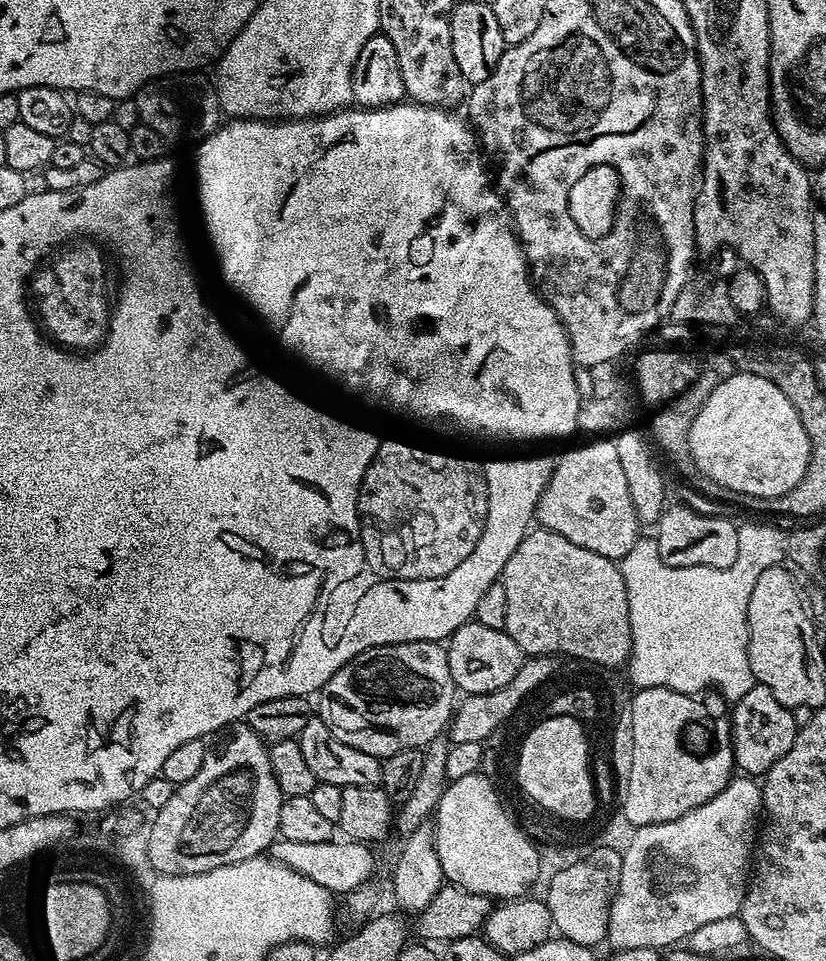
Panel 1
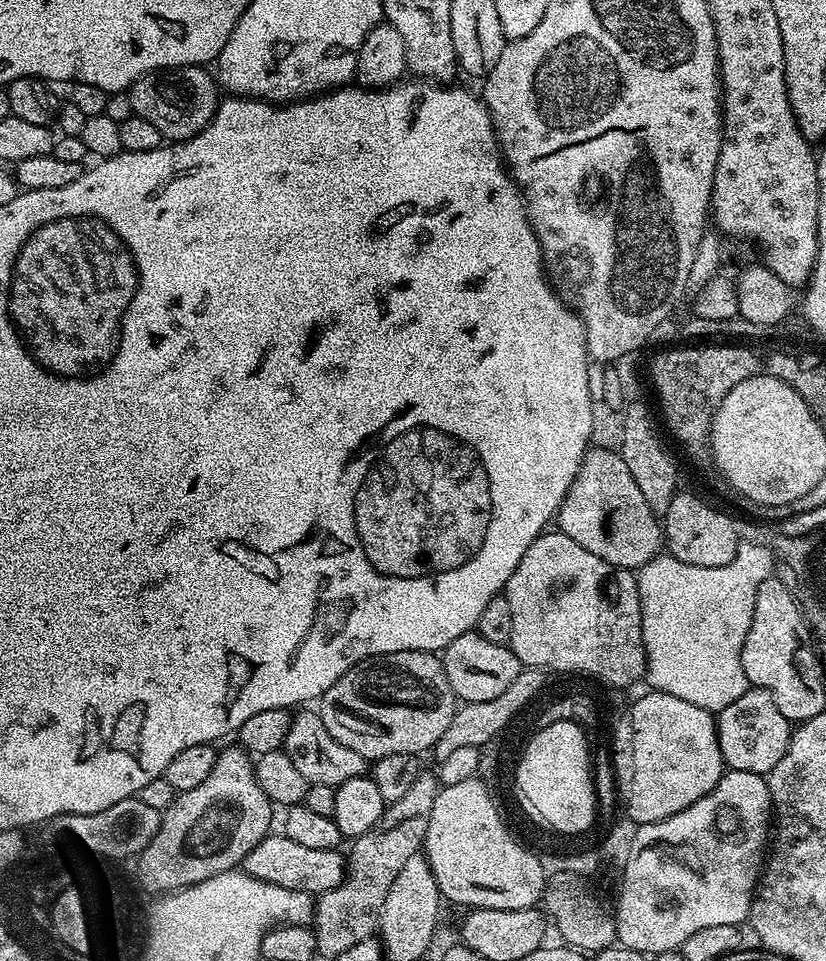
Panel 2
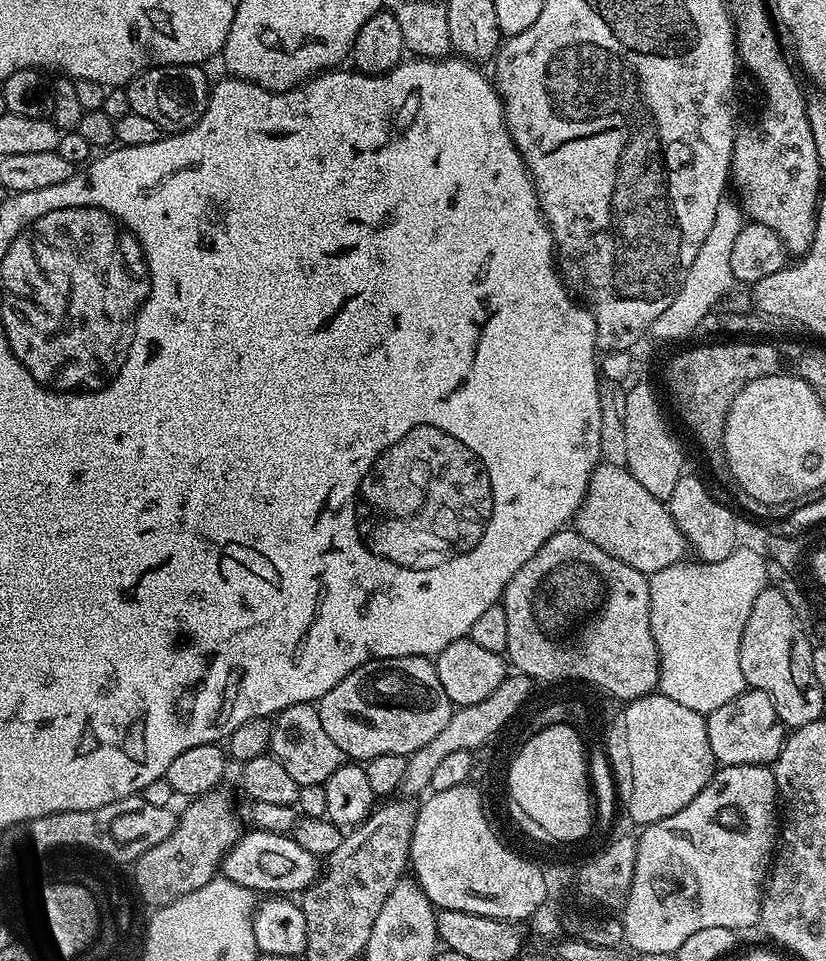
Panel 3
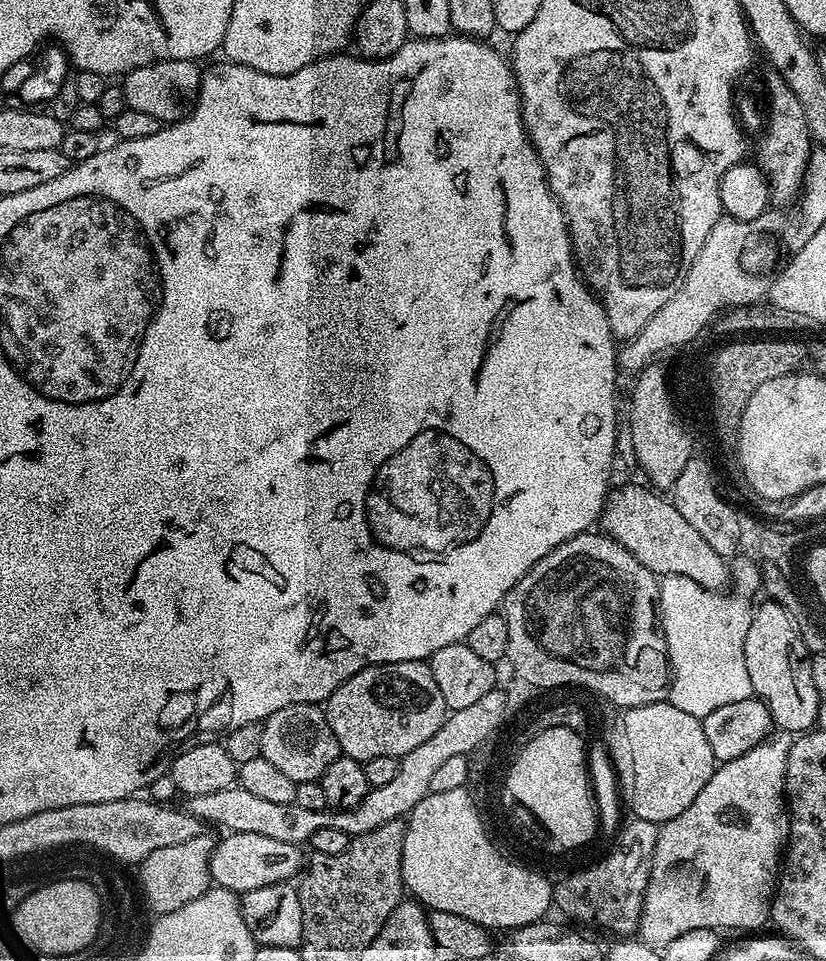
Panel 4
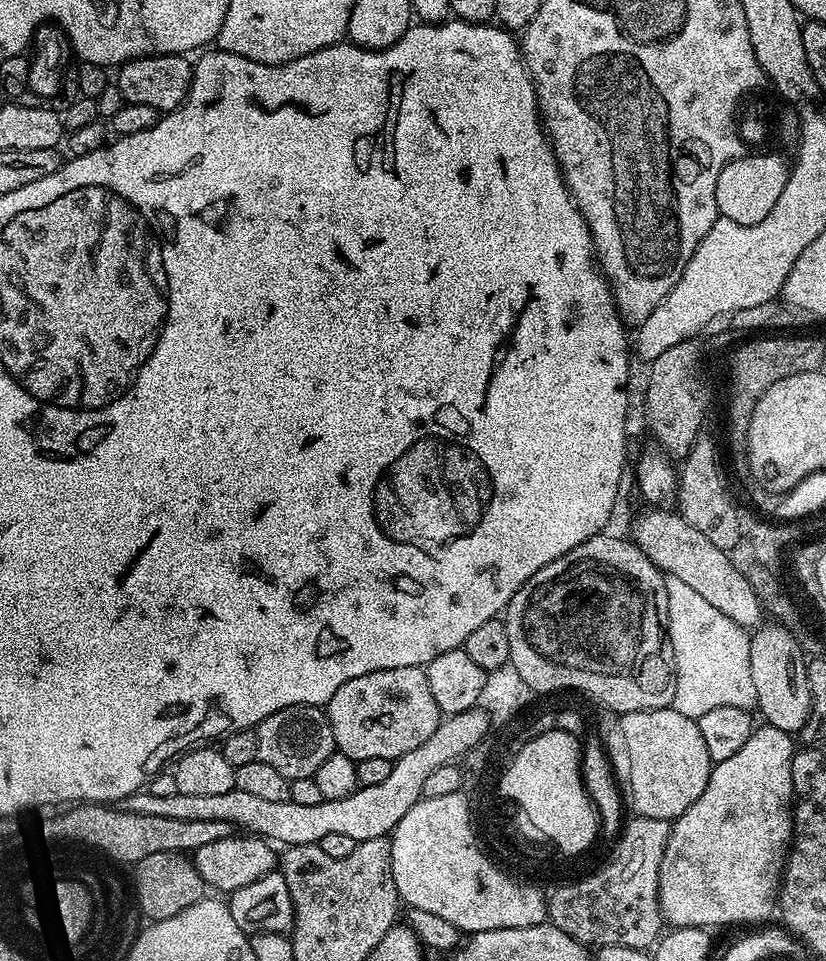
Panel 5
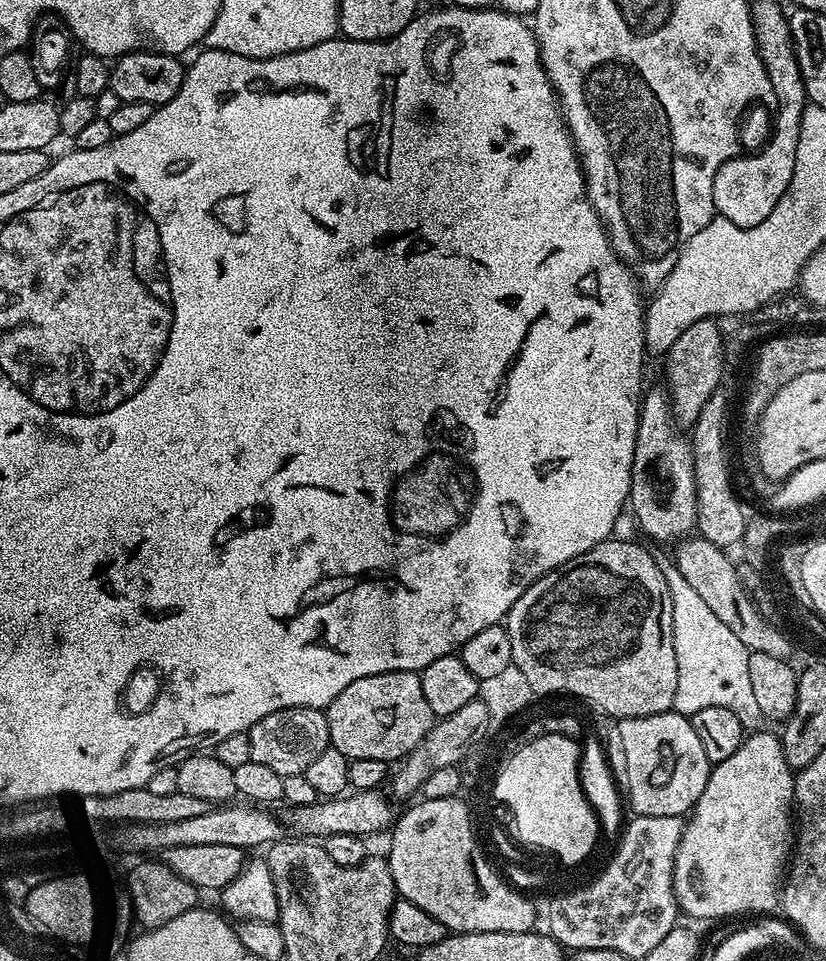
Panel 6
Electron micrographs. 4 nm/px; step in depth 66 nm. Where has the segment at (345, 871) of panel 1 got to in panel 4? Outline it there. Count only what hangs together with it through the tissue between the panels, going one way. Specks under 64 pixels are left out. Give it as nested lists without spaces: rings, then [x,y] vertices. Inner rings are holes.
[[[231,832],[221,835],[217,839],[214,850],[208,859],[208,872],[212,875],[212,884],[218,888],[225,888],[237,894],[243,894],[250,890],[258,890],[258,886],[270,886],[291,881],[301,871],[301,849],[290,842],[278,842],[277,839],[266,838],[263,834]]]

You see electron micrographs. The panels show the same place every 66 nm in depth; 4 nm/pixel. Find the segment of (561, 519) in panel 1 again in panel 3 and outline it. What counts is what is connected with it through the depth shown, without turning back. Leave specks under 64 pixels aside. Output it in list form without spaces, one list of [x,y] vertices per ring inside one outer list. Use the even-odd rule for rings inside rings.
[[[607,462],[597,464],[588,483],[584,500],[575,514],[574,528],[582,534],[582,538],[590,538],[594,546],[606,550],[606,554],[634,566],[634,570],[645,574],[666,570],[666,566],[681,563],[685,559],[684,552],[689,551],[688,541],[684,539],[682,530],[678,530],[667,503],[650,494],[638,479],[634,478],[634,474],[620,464],[619,466]]]

